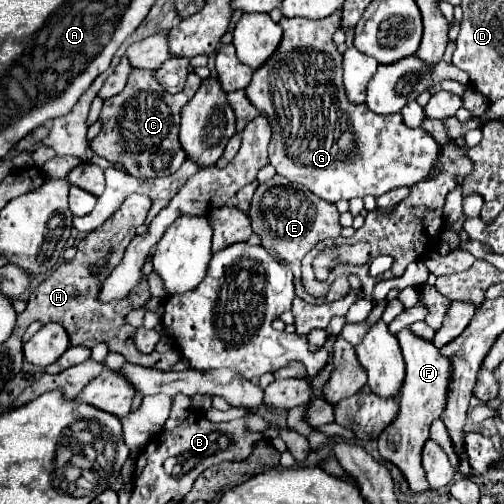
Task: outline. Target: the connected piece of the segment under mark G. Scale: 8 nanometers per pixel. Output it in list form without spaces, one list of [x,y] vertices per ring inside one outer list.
[[[339,11],[329,15],[327,19],[321,19],[321,21],[311,21],[311,19],[305,19],[305,17],[293,17],[293,19],[287,19],[283,17],[281,19],[281,27],[283,27],[283,41],[281,45],[277,47],[277,51],[273,53],[273,57],[259,69],[253,73],[253,79],[251,83],[245,87],[245,95],[247,99],[257,107],[257,111],[269,119],[271,123],[271,129],[273,129],[273,137],[271,137],[271,145],[269,145],[269,161],[271,165],[275,167],[275,171],[283,177],[287,177],[291,183],[297,183],[297,185],[303,185],[307,187],[311,193],[315,193],[317,197],[329,201],[329,203],[337,203],[341,199],[353,199],[353,197],[365,197],[365,195],[373,195],[373,197],[379,197],[391,189],[397,189],[397,187],[411,187],[419,181],[425,181],[429,179],[435,163],[437,163],[437,157],[439,157],[439,145],[437,141],[425,131],[425,129],[409,129],[405,123],[403,123],[403,117],[401,113],[395,113],[395,115],[377,115],[373,111],[367,109],[367,105],[353,105],[345,99],[345,89],[343,89],[343,69],[341,69],[341,53],[337,51],[335,43],[333,43],[333,33],[339,29]]]

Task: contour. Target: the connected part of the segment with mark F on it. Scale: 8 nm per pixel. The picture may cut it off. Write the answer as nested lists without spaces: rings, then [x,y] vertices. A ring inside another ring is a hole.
[[[411,329],[399,331],[397,335],[403,359],[405,359],[405,379],[401,387],[401,399],[399,399],[399,415],[397,419],[379,435],[377,449],[379,455],[399,467],[399,471],[405,475],[409,489],[413,493],[425,493],[429,491],[429,483],[425,479],[425,471],[421,465],[421,451],[425,441],[429,439],[429,425],[435,417],[443,413],[445,401],[447,401],[447,385],[449,385],[449,373],[451,363],[445,359],[439,349],[433,347],[431,341],[425,341],[417,337]]]

